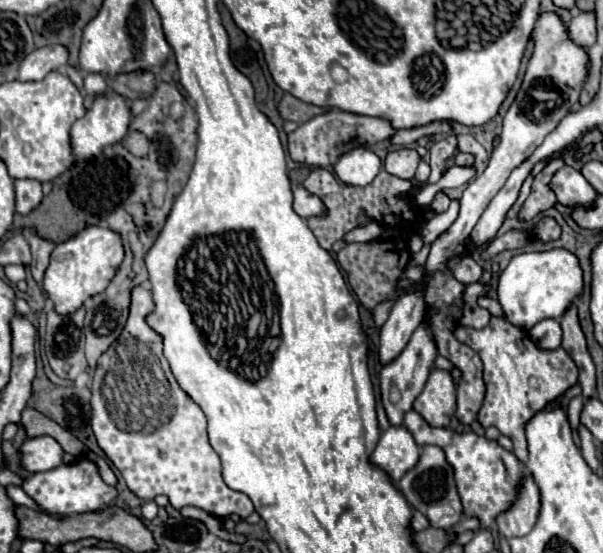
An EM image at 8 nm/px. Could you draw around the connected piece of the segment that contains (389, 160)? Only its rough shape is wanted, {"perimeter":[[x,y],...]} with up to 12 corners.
{"perimeter":[[414,150],[388,152],[384,170],[412,180],[420,156]]}

